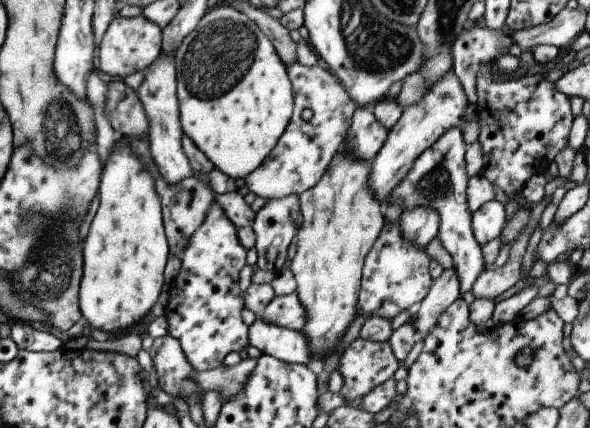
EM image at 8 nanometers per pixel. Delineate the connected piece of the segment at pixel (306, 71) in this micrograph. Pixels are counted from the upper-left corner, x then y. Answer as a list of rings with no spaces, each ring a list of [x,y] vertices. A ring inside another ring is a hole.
[[[294,61],[292,65],[285,66],[292,83],[293,115],[269,157],[245,178],[250,192],[268,200],[292,194],[299,197],[315,187],[336,153],[343,147],[352,117],[360,109],[356,103],[352,103],[344,87],[321,63],[305,67]],[[303,109],[312,111],[312,119],[302,119]]]

